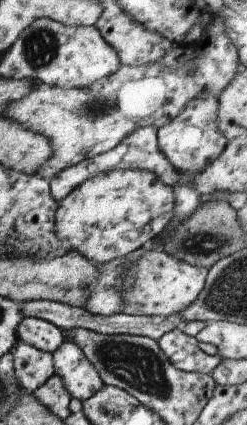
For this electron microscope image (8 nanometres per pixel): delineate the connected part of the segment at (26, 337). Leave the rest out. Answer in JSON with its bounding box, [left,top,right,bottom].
[16,317,67,353]

